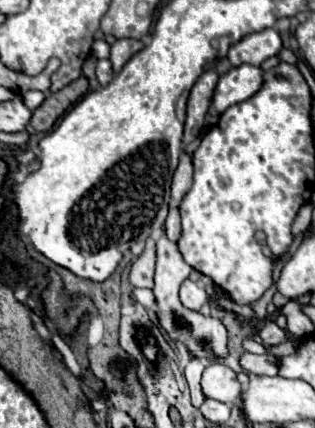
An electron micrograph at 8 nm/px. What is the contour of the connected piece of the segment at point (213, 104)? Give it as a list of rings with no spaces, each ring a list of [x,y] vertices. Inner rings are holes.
[[[242,63],[238,67],[230,67],[224,75],[220,75],[212,101],[210,101],[210,111],[212,115],[222,115],[230,105],[240,103],[242,99],[250,99],[254,91],[262,87],[262,69],[256,65]]]

